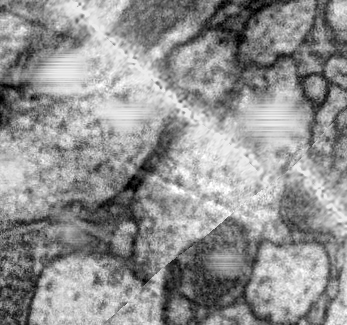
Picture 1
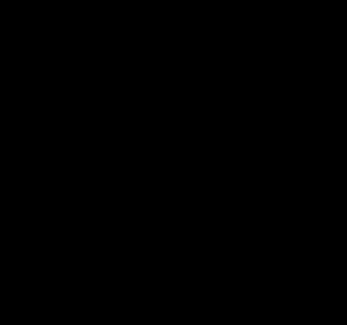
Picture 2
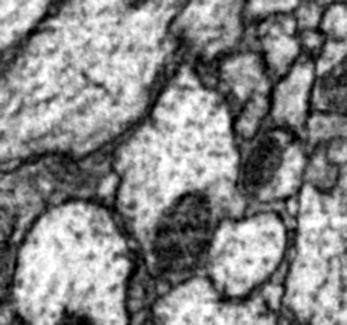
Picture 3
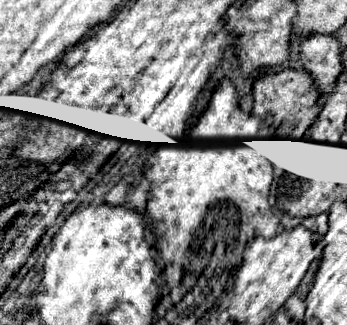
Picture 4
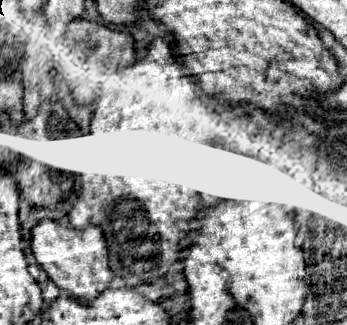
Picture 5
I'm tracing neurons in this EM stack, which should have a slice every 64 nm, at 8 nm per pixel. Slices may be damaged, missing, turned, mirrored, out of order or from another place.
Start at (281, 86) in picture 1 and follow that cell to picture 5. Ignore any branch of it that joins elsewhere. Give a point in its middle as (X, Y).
(66, 0)

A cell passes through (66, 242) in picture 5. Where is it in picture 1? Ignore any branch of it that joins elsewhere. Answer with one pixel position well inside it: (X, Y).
(287, 279)

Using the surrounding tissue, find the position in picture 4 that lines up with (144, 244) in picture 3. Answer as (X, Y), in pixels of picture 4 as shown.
(167, 273)

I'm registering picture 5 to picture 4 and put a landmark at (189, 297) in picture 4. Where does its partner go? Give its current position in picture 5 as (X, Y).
(155, 268)

